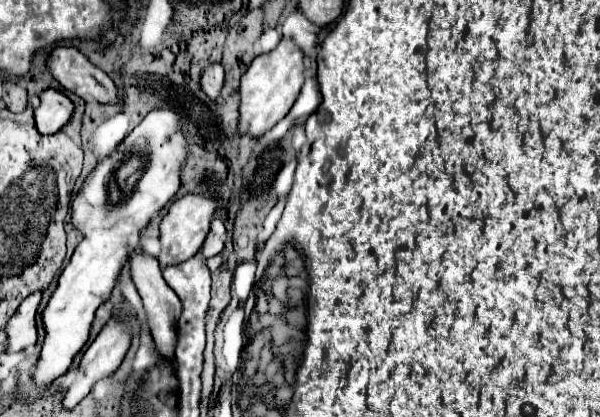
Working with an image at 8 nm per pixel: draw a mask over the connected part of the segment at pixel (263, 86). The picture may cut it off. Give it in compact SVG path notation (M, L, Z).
M280 40L280 44L268 52L258 56L246 74L240 80L240 118L238 132L250 134L252 138L260 138L272 126L276 126L294 106L300 88L304 84L304 52L292 40Z

